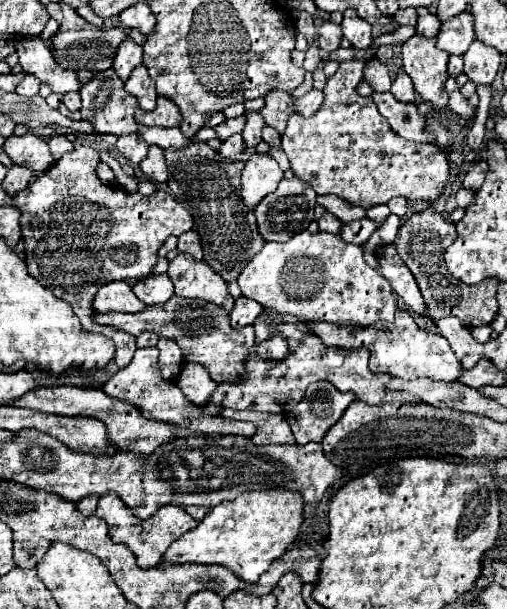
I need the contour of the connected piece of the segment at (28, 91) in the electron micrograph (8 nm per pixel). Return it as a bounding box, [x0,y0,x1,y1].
[16,75,40,97]

